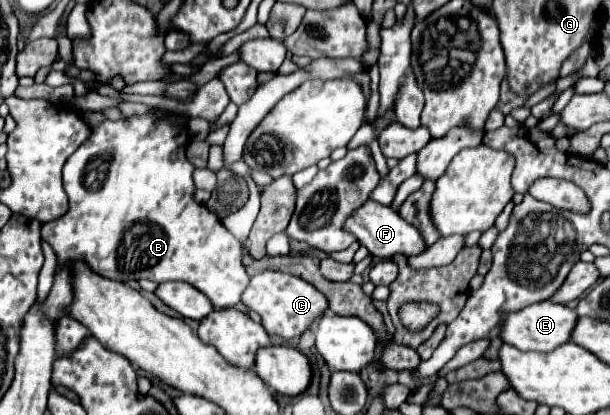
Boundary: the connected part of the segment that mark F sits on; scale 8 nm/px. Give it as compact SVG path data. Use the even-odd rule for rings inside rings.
M366 201L360 209L356 209L356 213L352 213L352 217L348 217L346 225L344 225L350 233L356 235L358 243L368 247L368 251L374 255L374 257L380 257L380 259L392 259L394 255L402 253L402 255L420 255L424 253L428 247L424 243L424 239L420 237L420 233L416 231L416 227L408 225L402 217L398 217L398 213L394 213L392 209L384 207L384 205L378 205L376 201Z

